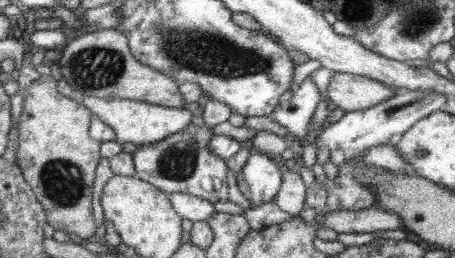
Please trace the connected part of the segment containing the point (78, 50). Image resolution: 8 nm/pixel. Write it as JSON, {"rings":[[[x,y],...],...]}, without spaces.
{"rings":[[[115,28],[88,32],[71,38],[62,49],[59,64],[60,74],[74,90],[96,98],[126,98],[138,102],[155,103],[158,106],[185,108],[176,80],[146,66],[133,53],[126,35]]]}

